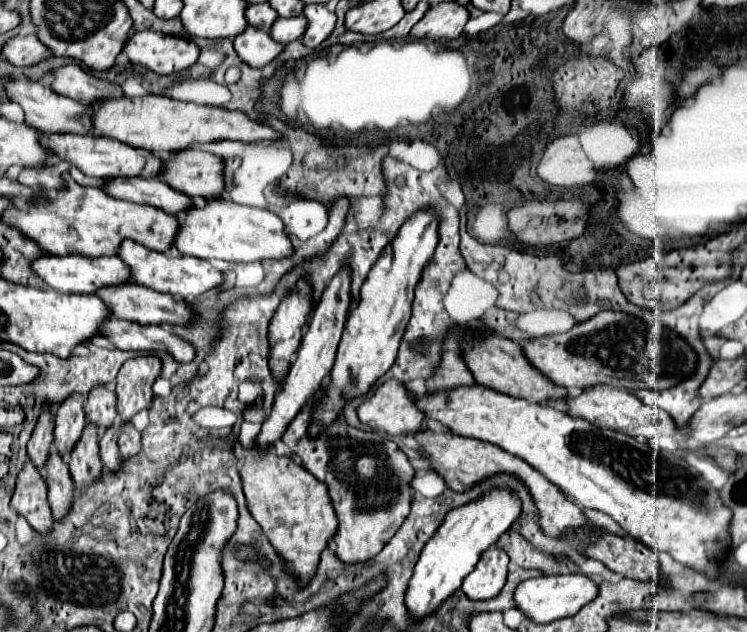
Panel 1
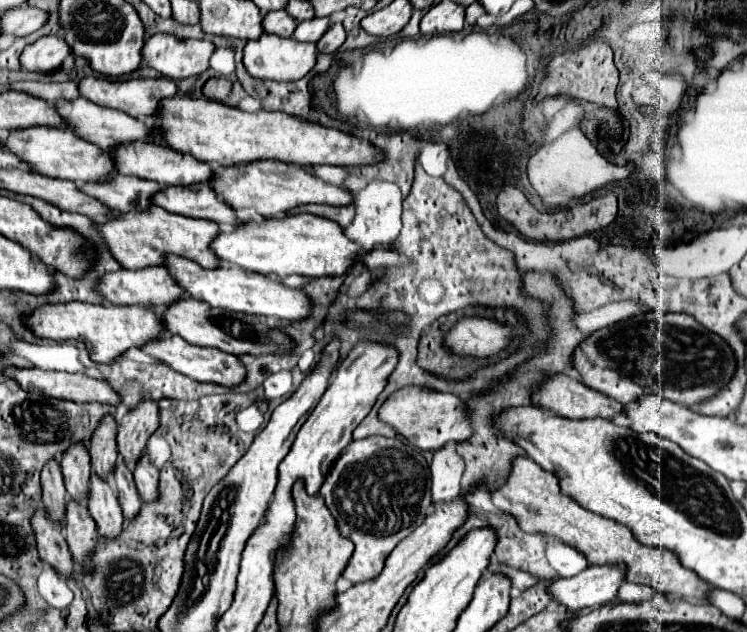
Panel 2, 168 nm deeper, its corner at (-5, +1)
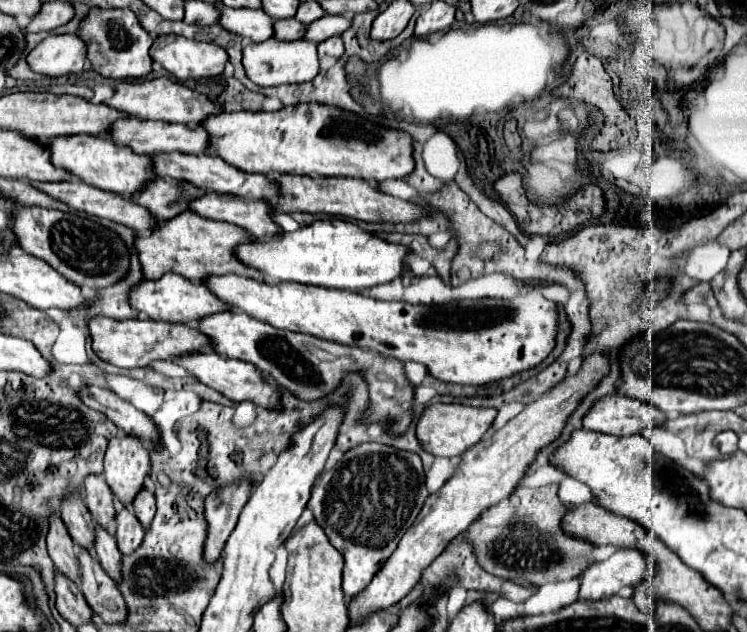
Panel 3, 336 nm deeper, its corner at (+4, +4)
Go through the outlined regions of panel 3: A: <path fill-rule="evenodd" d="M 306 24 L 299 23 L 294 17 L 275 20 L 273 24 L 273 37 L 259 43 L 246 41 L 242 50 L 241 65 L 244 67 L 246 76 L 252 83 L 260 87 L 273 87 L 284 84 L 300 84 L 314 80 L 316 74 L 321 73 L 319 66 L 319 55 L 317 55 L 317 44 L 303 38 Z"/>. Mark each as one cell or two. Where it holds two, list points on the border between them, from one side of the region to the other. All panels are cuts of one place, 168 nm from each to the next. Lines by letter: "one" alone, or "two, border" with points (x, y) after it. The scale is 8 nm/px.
A: two, border (273, 37), (280, 40), (302, 38)

